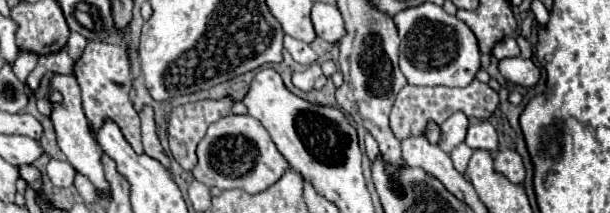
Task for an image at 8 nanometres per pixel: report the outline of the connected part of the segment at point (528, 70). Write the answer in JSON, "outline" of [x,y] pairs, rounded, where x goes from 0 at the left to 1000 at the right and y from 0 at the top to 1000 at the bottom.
{"outline":[[[825,272],[818,282],[818,338],[828,376],[838,376],[854,404],[877,404],[884,385],[884,319],[874,300],[874,282],[861,272]]]}

